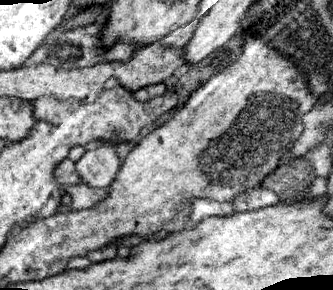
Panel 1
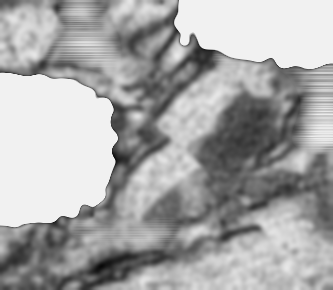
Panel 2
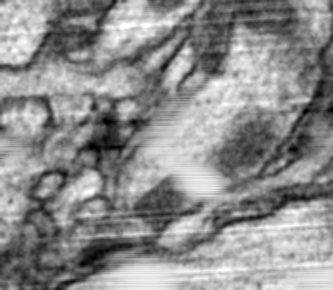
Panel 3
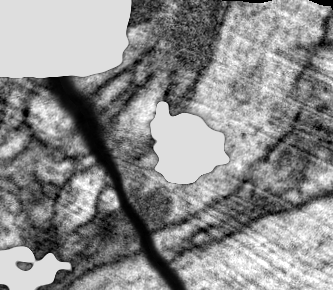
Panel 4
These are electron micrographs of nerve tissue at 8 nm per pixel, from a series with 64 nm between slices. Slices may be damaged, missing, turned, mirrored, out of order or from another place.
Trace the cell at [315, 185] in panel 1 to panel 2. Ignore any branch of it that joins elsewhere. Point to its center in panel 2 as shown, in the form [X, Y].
[307, 183]

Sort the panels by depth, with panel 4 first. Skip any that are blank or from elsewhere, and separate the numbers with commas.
4, 3, 2, 1

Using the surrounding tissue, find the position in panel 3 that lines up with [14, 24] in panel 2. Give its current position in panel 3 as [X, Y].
[7, 15]

